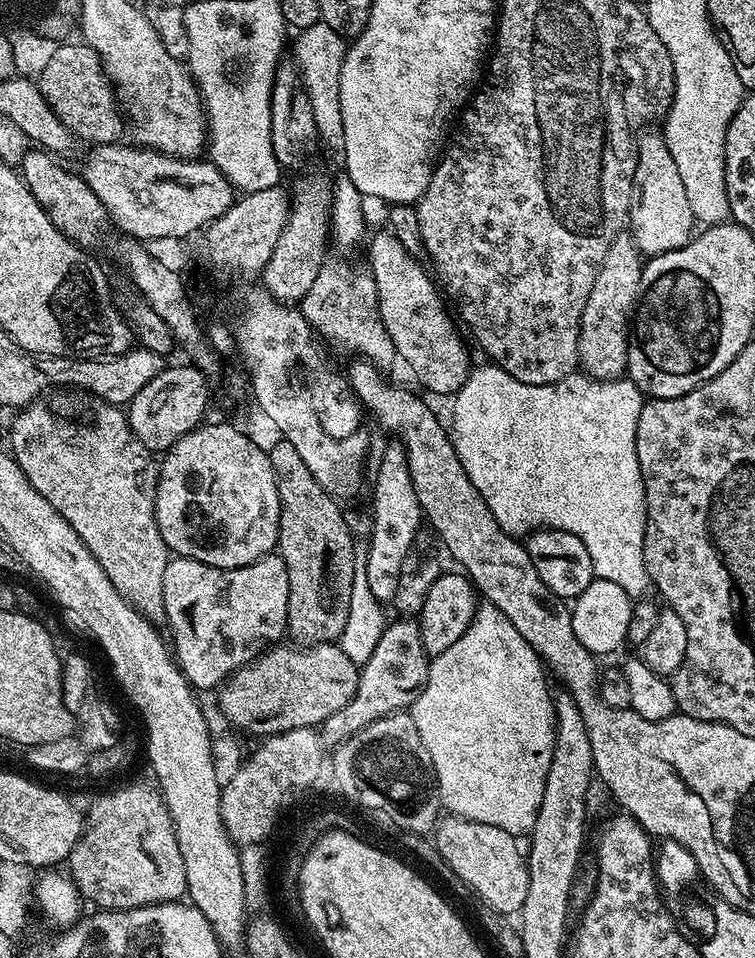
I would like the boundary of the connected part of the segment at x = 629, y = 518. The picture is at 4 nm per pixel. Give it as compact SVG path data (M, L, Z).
M484 362L481 368L471 369L468 381L466 381L457 392L451 397L452 403L452 424L450 423L450 435L452 445L456 447L458 458L478 494L490 506L498 526L502 526L504 532L508 532L517 538L527 537L529 534L542 528L557 528L566 530L589 546L596 544L616 544L616 564L624 568L622 584L627 589L628 595L632 598L639 597L645 587L649 587L648 571L644 565L644 479L638 462L638 450L636 449L636 431L638 430L638 414L645 402L645 395L634 386L634 382L627 378L619 380L593 380L587 374L573 374L562 378L553 384L534 386L526 382L518 382L506 370L491 362Z

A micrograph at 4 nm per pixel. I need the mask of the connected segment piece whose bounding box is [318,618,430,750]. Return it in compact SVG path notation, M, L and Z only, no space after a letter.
M412 618L396 619L400 620L393 624L391 621L385 627L370 658L359 665L360 677L354 698L350 698L350 702L346 702L342 710L330 714L330 718L326 718L324 723L319 725L320 740L325 749L339 748L351 736L358 734L358 730L370 726L370 722L378 718L411 709L418 694L426 686L430 657L422 646L419 623Z

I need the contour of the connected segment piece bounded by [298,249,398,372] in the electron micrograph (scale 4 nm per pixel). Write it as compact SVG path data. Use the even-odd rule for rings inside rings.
M331 249L323 266L314 278L313 285L307 290L298 307L311 327L321 336L326 336L334 343L356 353L361 359L369 361L382 372L387 372L393 362L397 361L396 348L385 334L384 324L381 322L380 309L377 306L377 283L370 272L358 272L351 268L351 261L339 250Z

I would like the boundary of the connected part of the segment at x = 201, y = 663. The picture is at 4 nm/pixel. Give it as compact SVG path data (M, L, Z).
M278 554L266 555L241 568L215 568L185 556L176 556L169 559L166 566L166 574L162 577L162 594L166 628L172 631L170 644L174 649L174 659L196 690L219 689L233 672L256 659L269 646L275 645L288 627L290 578L286 578L286 562Z

